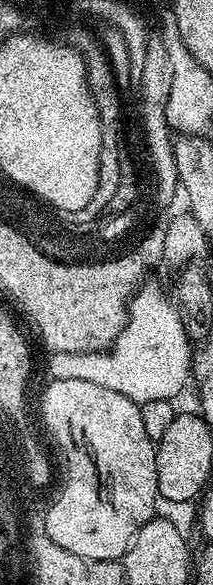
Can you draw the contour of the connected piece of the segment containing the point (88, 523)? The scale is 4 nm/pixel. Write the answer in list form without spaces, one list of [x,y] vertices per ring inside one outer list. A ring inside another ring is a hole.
[[[102,384],[89,386],[72,386],[74,402],[88,402],[88,442],[90,452],[94,452],[96,464],[86,472],[84,480],[74,478],[72,488],[65,491],[64,497],[57,502],[56,509],[51,509],[47,516],[46,532],[54,544],[66,549],[76,550],[80,554],[88,554],[90,560],[99,562],[115,562],[123,559],[132,543],[132,537],[157,513],[158,474],[156,472],[156,442],[146,436],[146,428],[142,424],[142,416],[137,403],[131,402],[122,392],[114,392],[114,388],[102,388]]]

